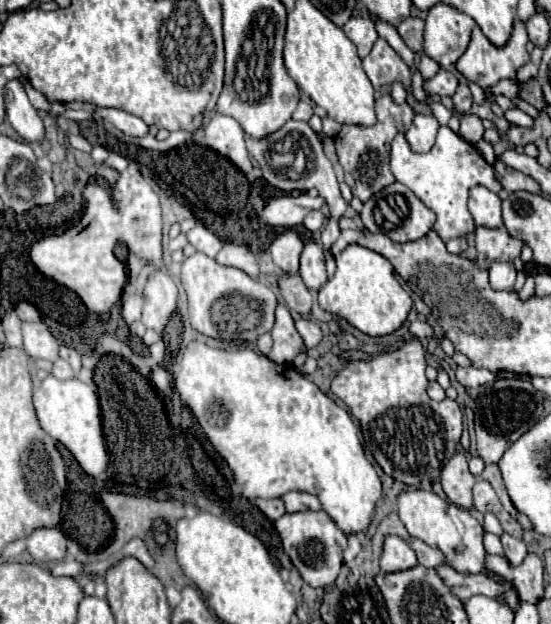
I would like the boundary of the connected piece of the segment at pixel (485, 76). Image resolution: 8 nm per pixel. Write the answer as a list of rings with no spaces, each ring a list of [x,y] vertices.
[[[516,20],[514,32],[512,32],[512,36],[510,36],[510,40],[508,40],[508,44],[504,48],[496,48],[494,44],[490,44],[490,40],[476,26],[474,32],[472,32],[472,40],[470,40],[466,52],[456,62],[456,70],[466,80],[476,82],[482,90],[486,90],[486,88],[498,84],[502,78],[516,78],[516,70],[530,60],[530,56],[526,52],[526,44],[528,44],[528,34],[526,34],[526,28],[524,28],[524,24],[520,20]]]

